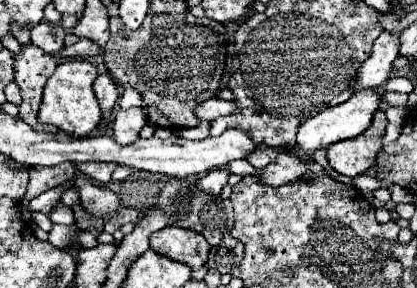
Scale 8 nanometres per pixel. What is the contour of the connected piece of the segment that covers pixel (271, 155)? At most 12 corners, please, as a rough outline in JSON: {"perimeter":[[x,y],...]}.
{"perimeter":[[256,146],[248,154],[254,168],[264,168],[276,160],[276,150]]}

